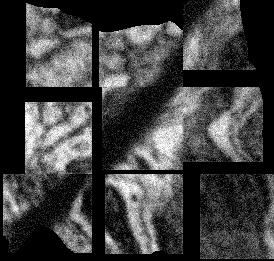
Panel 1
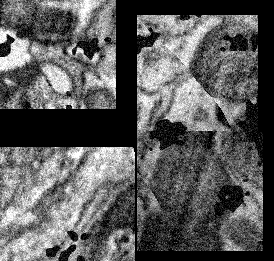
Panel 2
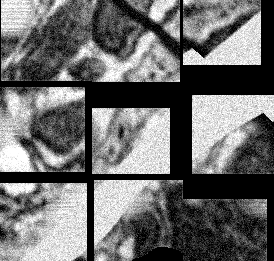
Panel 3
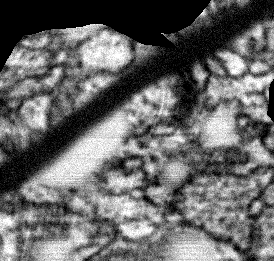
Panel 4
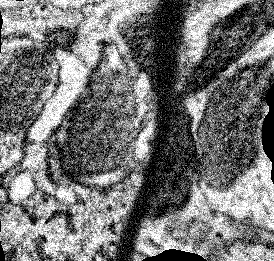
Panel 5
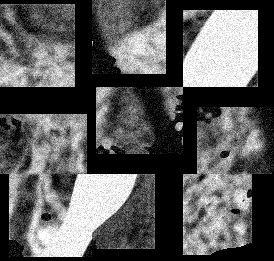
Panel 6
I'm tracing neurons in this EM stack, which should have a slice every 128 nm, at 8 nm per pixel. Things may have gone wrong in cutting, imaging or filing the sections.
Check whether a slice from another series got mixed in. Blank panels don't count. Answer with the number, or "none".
4

